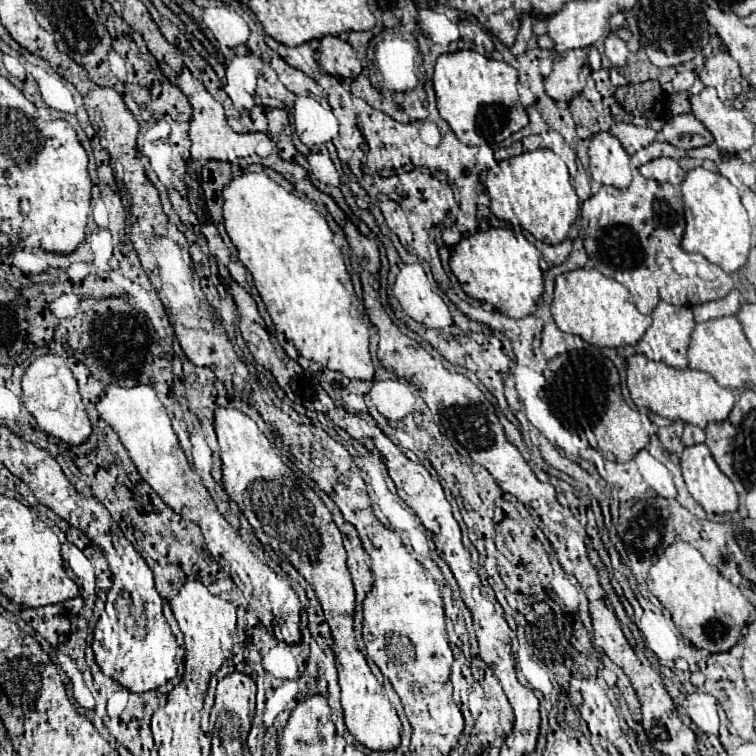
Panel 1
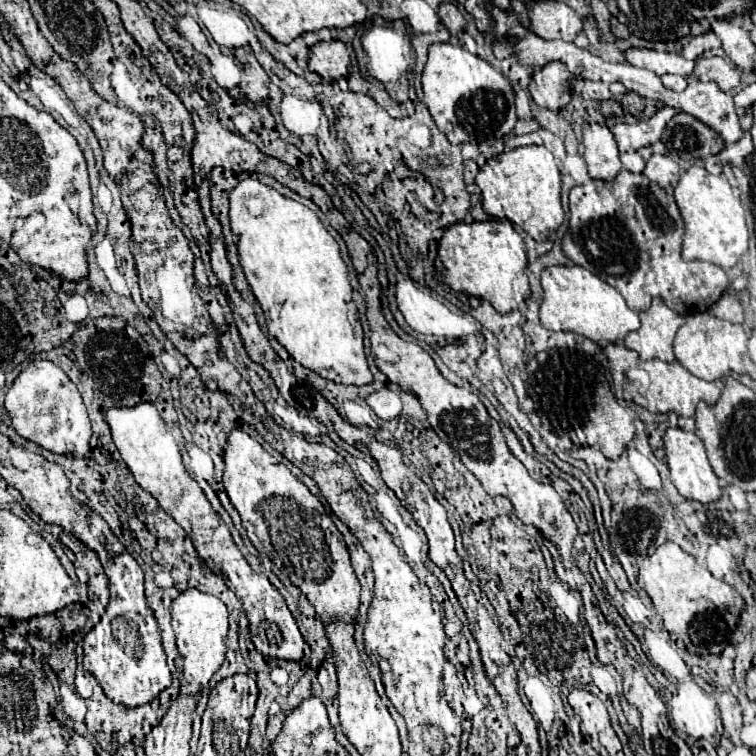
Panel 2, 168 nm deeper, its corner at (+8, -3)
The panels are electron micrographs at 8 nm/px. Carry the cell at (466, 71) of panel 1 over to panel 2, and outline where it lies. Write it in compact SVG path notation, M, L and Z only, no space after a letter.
M436 42L428 48L428 62L422 72L422 90L424 104L428 106L438 130L442 130L452 144L480 144L504 138L518 122L514 90L504 74L460 46Z

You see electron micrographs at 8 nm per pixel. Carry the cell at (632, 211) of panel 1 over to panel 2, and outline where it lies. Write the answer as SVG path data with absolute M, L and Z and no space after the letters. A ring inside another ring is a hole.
M620 170L620 174L612 182L590 180L588 184L574 186L570 190L570 228L562 238L562 252L574 264L590 270L610 286L614 286L626 300L628 308L640 312L646 310L654 296L660 296L668 308L680 312L682 316L706 312L720 300L724 290L728 288L726 272L710 262L684 262L680 256L684 234L684 222L674 198L662 190L656 182L650 182L644 174L634 174L628 170ZM626 198L634 198L638 206L618 206L618 202L626 202Z

